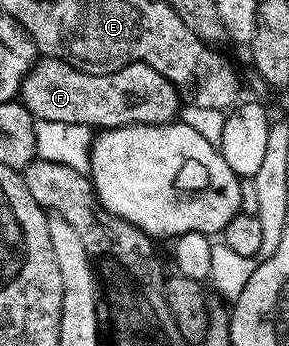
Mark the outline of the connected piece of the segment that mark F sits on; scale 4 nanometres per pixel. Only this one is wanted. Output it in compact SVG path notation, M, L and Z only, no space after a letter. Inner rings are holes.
M43 57L23 78L18 98L35 120L65 121L92 129L170 123L181 108L179 90L144 63L130 63L108 75L94 75L60 59Z

